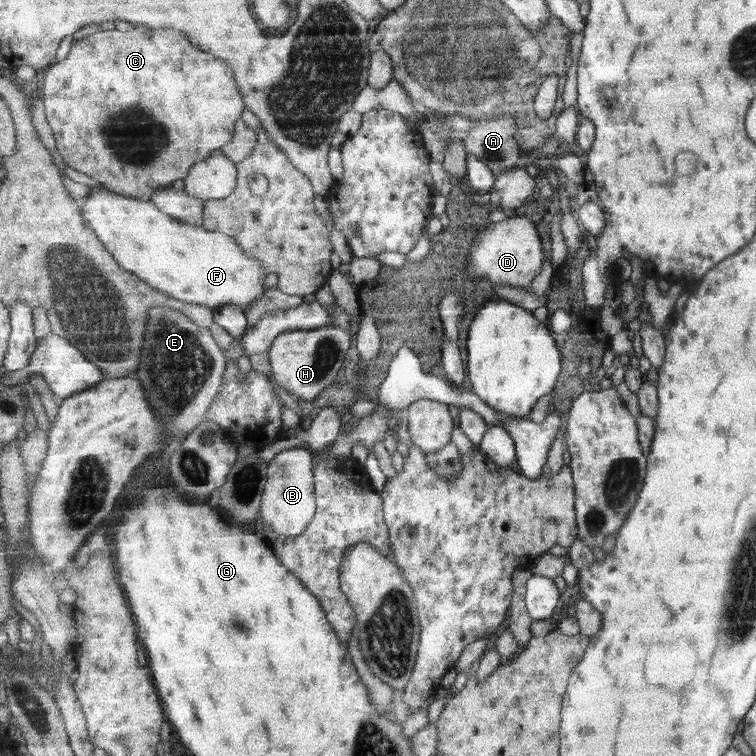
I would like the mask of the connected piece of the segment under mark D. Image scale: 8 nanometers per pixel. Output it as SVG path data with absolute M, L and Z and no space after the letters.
M519 213L504 221L488 223L477 233L467 264L469 278L485 278L493 284L506 284L531 290L532 283L544 272L545 252L535 224Z

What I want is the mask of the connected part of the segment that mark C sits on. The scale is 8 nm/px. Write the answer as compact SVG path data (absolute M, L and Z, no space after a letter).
M147 27L143 32L139 32L139 30L121 32L114 28L98 30L83 39L74 40L66 58L67 60L55 62L45 70L41 93L45 116L57 142L57 152L69 168L84 173L97 181L100 186L105 186L114 193L126 197L149 201L155 190L167 189L176 180L185 180L195 164L207 160L215 151L221 150L234 140L236 124L241 120L243 110L247 110L231 67L220 58L215 58L212 54L195 46L190 41L189 35L174 28L152 30Z

